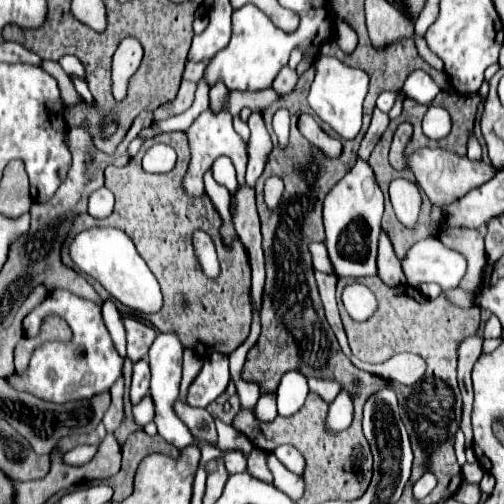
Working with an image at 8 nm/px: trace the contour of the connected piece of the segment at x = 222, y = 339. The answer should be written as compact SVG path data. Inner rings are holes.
M162 133L156 137L160 137L157 143L171 145L177 151L177 165L165 175L145 173L141 163L131 163L131 167L125 169L107 167L105 187L115 195L115 211L105 219L89 219L89 215L81 215L75 219L71 233L81 233L91 227L117 227L125 231L157 277L165 301L163 309L155 317L145 315L145 319L161 333L175 333L181 345L195 351L201 359L211 353L229 355L247 339L251 325L251 303L247 295L251 285L251 267L247 251L239 239L231 245L223 243L223 219L205 193L197 199L187 197L187 191L183 189L183 177L191 159L187 135L185 141L179 141L179 133ZM197 229L211 235L217 247L221 273L215 279L203 273L195 255L193 233Z

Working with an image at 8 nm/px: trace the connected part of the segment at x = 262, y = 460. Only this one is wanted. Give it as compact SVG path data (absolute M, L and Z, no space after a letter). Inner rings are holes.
M251 451L247 455L247 473L251 473L253 477L257 477L261 481L273 483L273 475L267 467L267 457L265 457L263 451Z

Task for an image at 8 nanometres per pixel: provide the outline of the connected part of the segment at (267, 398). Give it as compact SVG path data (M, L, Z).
M263 393L255 405L255 415L265 422L273 421L277 417L276 393Z

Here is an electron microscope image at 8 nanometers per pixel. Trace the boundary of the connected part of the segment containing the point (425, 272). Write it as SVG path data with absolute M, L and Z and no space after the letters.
M423 239L415 243L403 259L407 283L437 283L441 289L457 289L467 273L467 259L447 249L439 239Z

